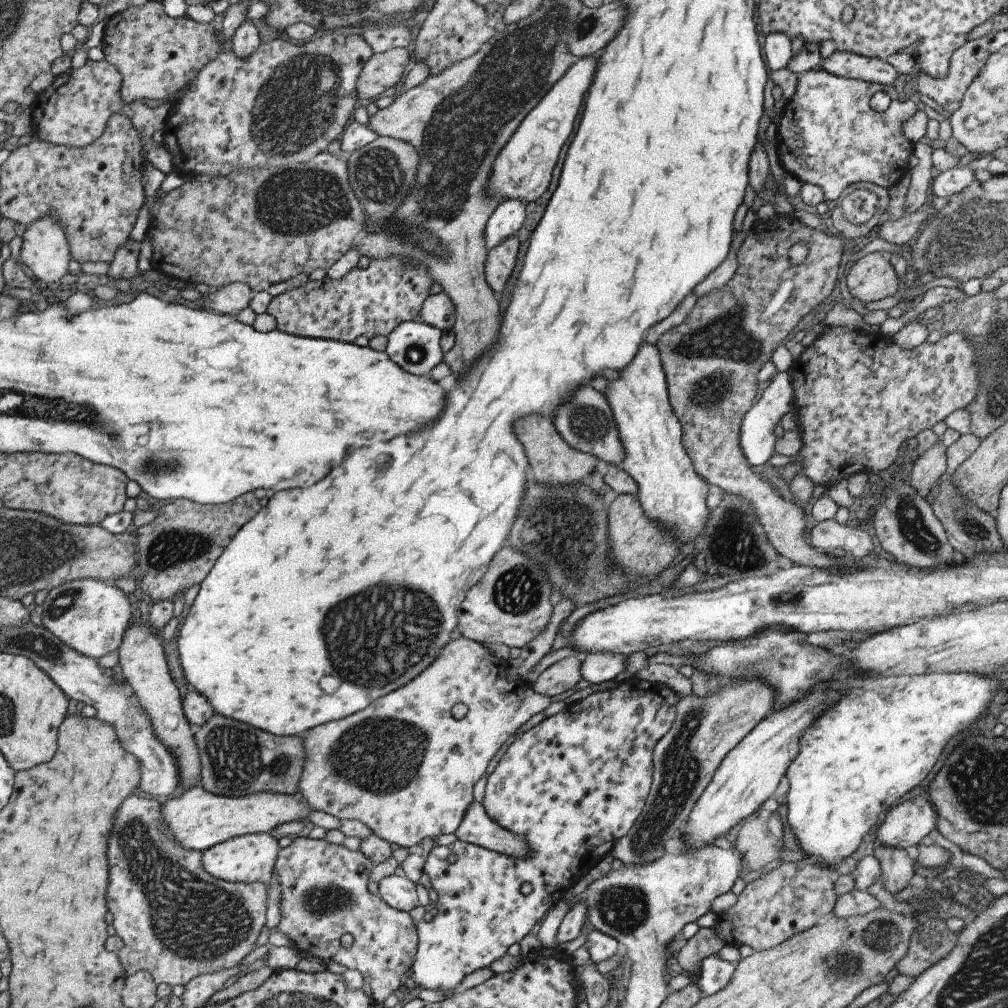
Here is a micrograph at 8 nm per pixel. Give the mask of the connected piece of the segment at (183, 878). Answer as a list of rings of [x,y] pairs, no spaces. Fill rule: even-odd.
[[[129,795],[119,806],[115,826],[107,844],[109,888],[106,908],[111,912],[111,926],[123,946],[116,952],[126,976],[137,971],[151,975],[157,985],[186,985],[191,978],[235,966],[251,951],[265,924],[267,887],[263,883],[232,883],[213,878],[202,867],[202,852],[182,847],[162,821],[161,800]]]

